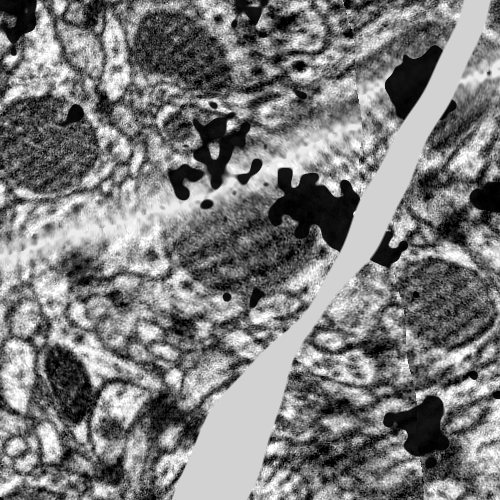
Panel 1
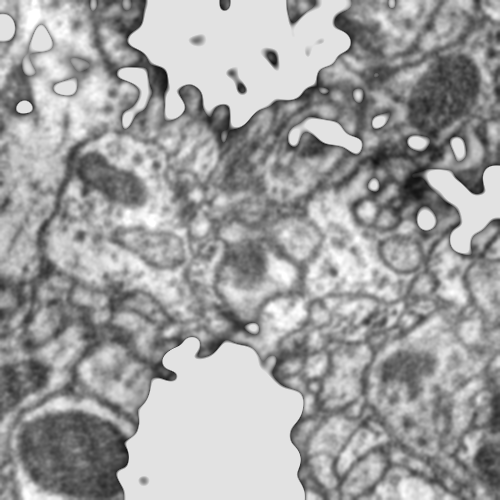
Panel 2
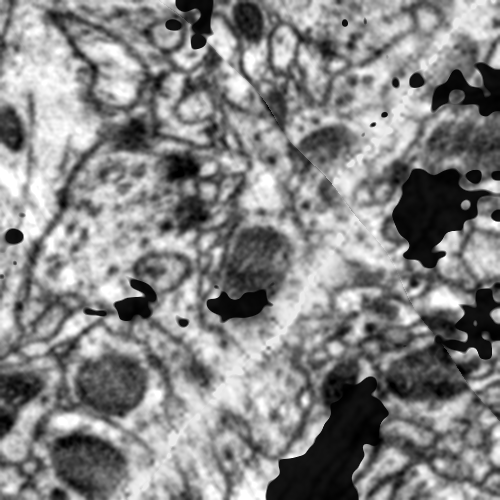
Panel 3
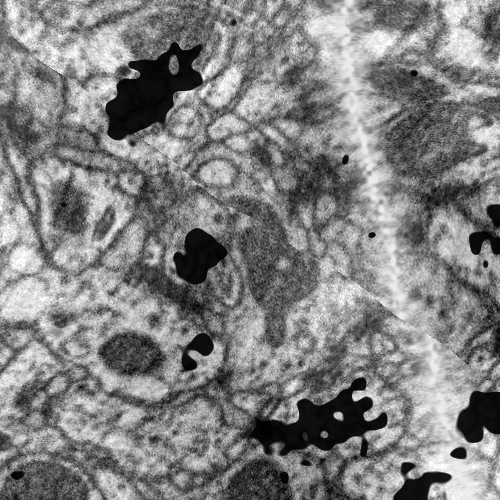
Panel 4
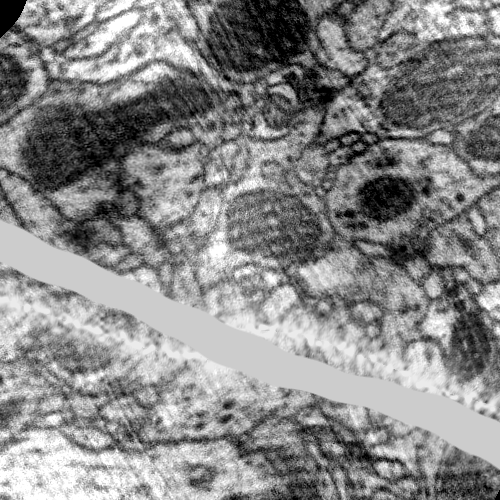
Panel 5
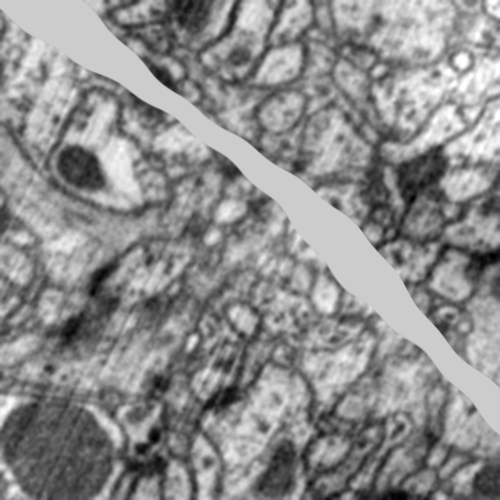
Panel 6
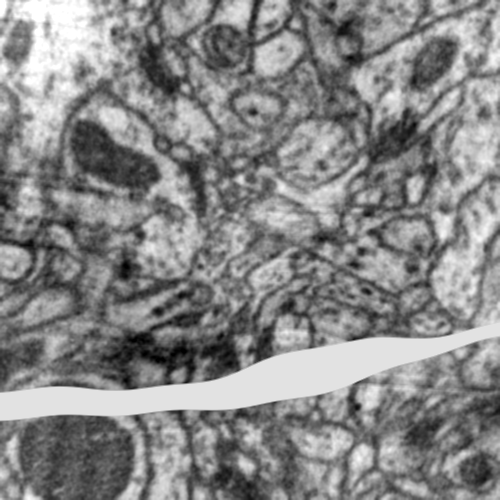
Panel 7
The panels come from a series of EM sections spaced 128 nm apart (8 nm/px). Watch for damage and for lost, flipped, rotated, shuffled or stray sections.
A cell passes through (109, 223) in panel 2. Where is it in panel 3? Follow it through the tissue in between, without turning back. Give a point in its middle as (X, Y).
(122, 211)

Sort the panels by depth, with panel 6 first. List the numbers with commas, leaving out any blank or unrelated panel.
6, 7, 2, 3, 5, 1, 4

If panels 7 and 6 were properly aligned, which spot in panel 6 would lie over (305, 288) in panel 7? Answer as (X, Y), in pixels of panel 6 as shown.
(291, 344)

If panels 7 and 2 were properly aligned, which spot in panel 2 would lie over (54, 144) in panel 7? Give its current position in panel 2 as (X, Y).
(49, 160)

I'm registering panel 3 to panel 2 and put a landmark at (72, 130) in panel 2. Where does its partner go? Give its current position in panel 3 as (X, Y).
(56, 149)

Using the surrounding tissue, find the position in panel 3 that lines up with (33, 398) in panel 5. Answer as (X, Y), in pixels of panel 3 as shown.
(26, 384)

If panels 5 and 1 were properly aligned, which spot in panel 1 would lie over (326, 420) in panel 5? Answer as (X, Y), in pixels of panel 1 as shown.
(174, 447)

